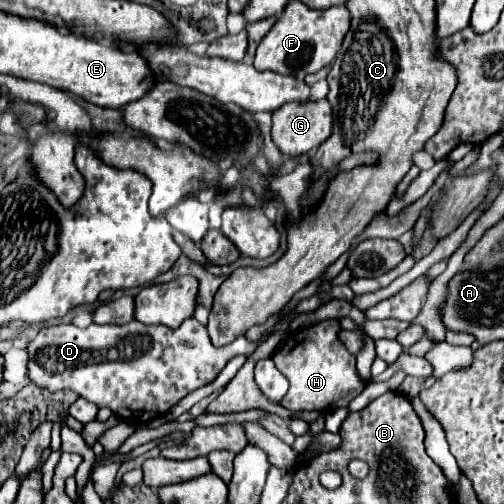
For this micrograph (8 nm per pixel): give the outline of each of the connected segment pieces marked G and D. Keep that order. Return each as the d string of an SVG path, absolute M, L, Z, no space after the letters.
M326 99L320 101L304 101L304 103L284 103L280 109L272 113L272 141L276 147L292 157L316 151L332 133L332 113L330 103Z
M192 317L186 319L178 329L168 329L166 325L142 325L138 321L130 321L126 325L90 323L84 329L70 323L46 327L28 343L28 377L34 385L40 385L48 391L70 389L98 407L110 407L120 421L140 427L156 417L166 415L172 405L176 405L194 389L212 383L232 357L242 353L250 355L256 347L258 345L246 337L238 337L228 347L212 347L206 327L196 323Z

